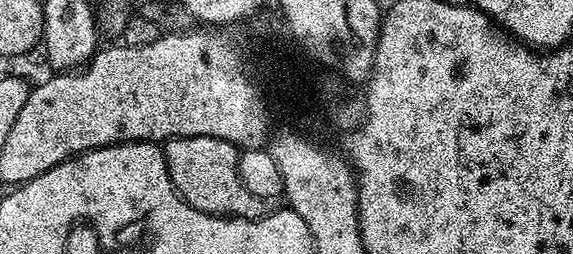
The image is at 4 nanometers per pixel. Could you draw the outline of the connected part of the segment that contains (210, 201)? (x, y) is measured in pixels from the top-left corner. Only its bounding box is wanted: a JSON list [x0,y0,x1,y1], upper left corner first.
[162,135,262,219]

